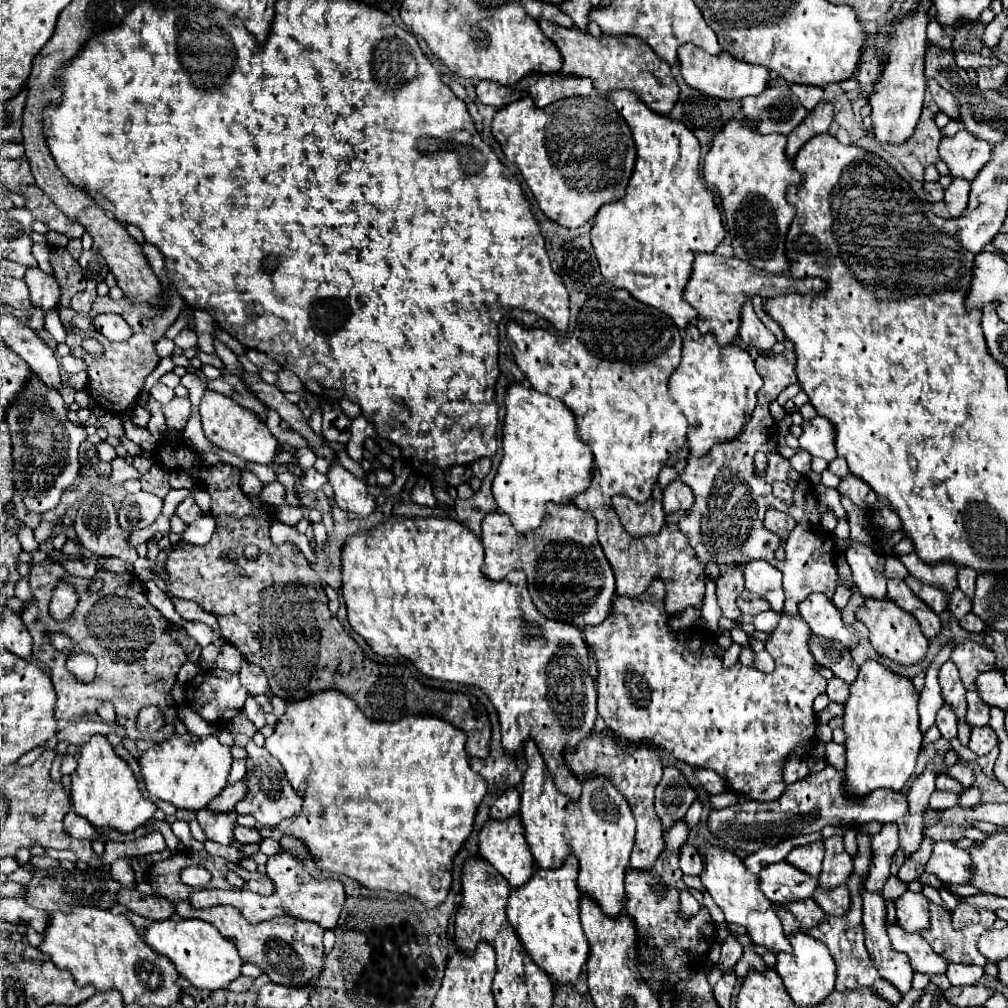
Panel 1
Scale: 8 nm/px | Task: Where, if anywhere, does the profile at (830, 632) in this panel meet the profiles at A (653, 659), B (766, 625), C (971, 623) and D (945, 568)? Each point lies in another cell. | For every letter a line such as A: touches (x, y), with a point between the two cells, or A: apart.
A: touches (807, 625)
B: apart
C: apart
D: apart

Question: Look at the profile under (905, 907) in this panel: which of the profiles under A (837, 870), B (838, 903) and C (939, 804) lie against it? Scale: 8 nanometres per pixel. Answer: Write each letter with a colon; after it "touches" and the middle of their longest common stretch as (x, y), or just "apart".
A: apart
B: apart
C: apart

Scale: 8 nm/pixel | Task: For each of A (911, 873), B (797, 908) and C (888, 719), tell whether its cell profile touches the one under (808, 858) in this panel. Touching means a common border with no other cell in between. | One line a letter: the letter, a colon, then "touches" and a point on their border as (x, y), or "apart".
A: apart
B: apart
C: apart

